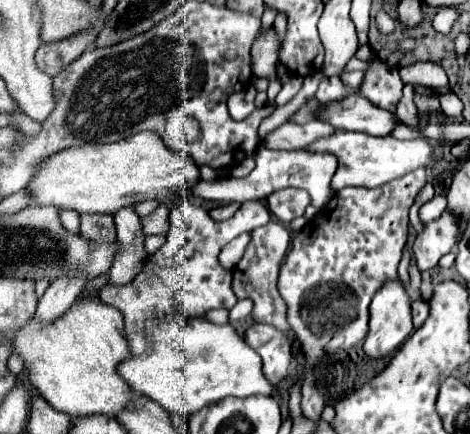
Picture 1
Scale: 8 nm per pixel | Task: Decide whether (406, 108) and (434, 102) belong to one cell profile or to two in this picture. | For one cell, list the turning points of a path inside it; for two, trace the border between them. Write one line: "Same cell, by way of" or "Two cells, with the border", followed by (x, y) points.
Two cells, with the border (416, 91), (415, 95), (413, 96), (413, 100), (420, 114)

